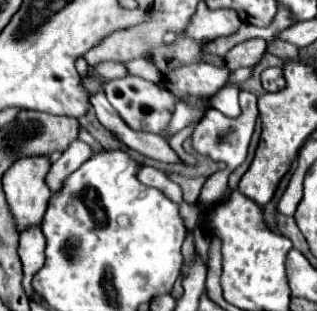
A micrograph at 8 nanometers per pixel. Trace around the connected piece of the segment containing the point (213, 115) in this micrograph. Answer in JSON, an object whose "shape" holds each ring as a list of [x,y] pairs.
{"shape":[[[241,91],[239,93],[239,105],[241,105],[241,115],[237,119],[229,119],[217,109],[209,109],[205,119],[199,123],[197,131],[193,131],[193,135],[191,135],[193,147],[201,155],[205,155],[213,161],[227,163],[229,171],[235,171],[245,161],[247,147],[249,147],[249,141],[251,141],[251,133],[253,133],[255,121],[257,121],[257,97],[255,95],[251,95],[249,91]]]}

